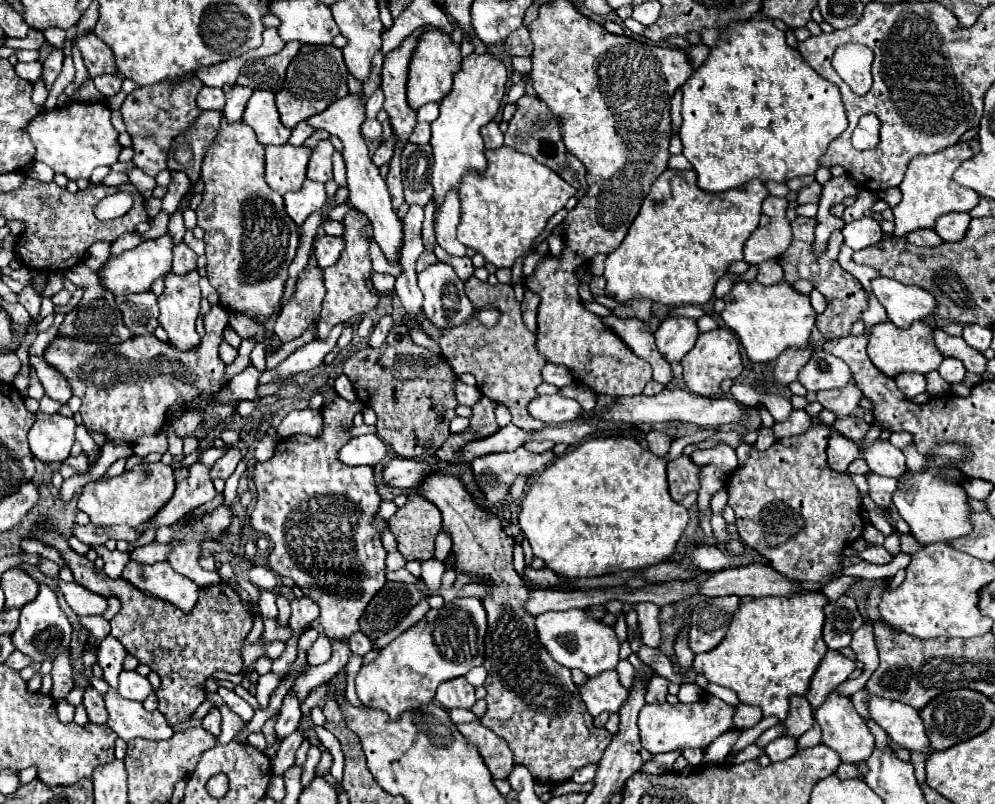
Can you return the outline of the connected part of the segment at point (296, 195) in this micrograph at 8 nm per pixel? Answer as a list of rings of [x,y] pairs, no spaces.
[[[306,180],[300,190],[296,192],[286,192],[284,194],[284,206],[288,216],[300,226],[312,212],[320,210],[326,200],[324,184]]]

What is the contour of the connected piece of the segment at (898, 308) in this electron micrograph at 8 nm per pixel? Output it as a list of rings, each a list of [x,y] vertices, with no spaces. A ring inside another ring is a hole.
[[[874,278],[872,292],[886,308],[888,318],[898,328],[908,328],[914,320],[926,318],[934,310],[934,296],[918,286],[906,286],[892,278]]]

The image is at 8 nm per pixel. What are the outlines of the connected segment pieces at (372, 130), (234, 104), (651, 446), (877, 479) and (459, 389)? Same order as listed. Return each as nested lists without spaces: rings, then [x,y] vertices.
[[[366,120],[362,124],[362,136],[370,140],[378,140],[382,136],[382,124],[378,120]]]
[[[238,84],[232,86],[232,88],[226,92],[226,106],[224,106],[222,112],[224,112],[224,116],[226,116],[226,120],[228,120],[230,124],[242,118],[244,106],[246,106],[246,102],[248,102],[250,96],[252,96],[252,90]]]
[[[652,430],[652,432],[646,434],[646,442],[648,442],[648,450],[650,450],[652,454],[656,454],[658,458],[666,458],[668,452],[670,452],[672,438],[670,438],[668,434],[664,434],[664,432]]]
[[[878,474],[868,476],[868,486],[870,486],[870,498],[884,508],[892,506],[892,494],[898,488],[898,480],[896,478],[884,478]]]
[[[454,374],[454,384],[455,396],[459,405],[472,406],[476,398],[480,398],[479,388],[462,383],[458,374]]]

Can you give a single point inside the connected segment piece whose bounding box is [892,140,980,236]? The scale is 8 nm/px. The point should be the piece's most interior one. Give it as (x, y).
(928, 190)

